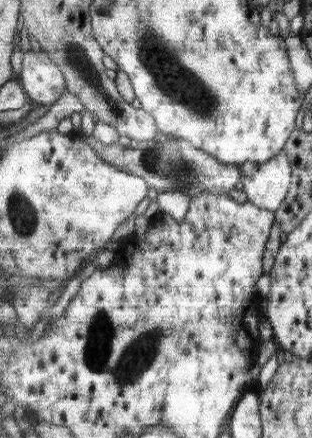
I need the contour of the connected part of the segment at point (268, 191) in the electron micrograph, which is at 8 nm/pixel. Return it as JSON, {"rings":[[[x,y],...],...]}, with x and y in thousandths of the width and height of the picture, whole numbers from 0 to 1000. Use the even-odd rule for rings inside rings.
{"rings":[[[913,340],[881,363],[833,374],[824,393],[782,411],[776,429],[804,459],[885,484],[923,454],[939,420],[942,381]]]}

